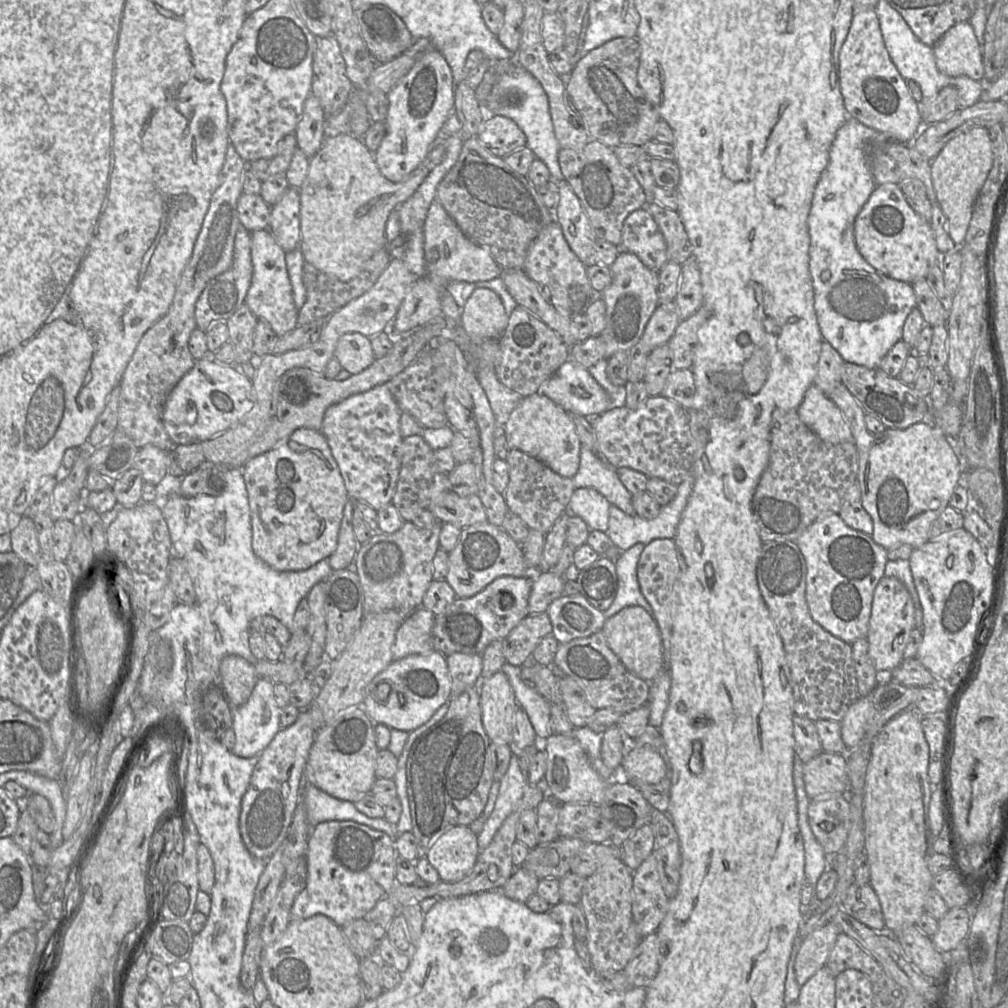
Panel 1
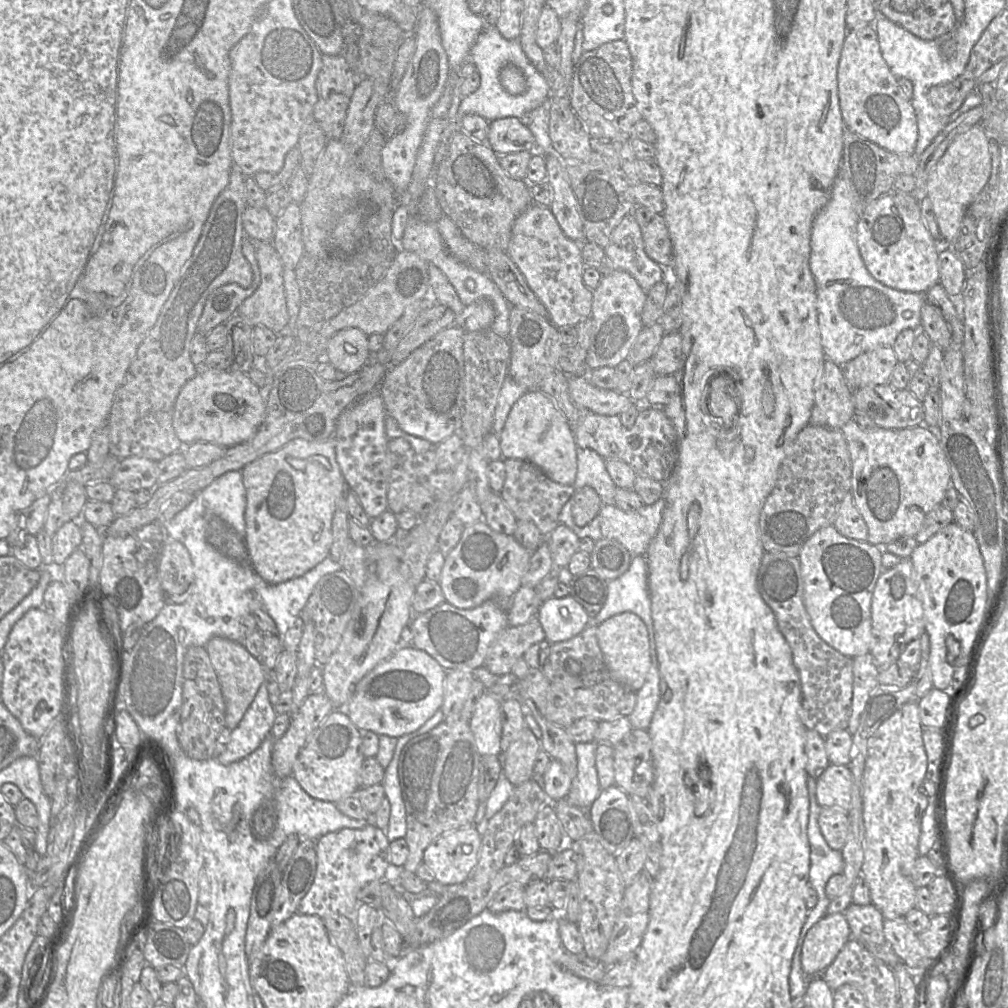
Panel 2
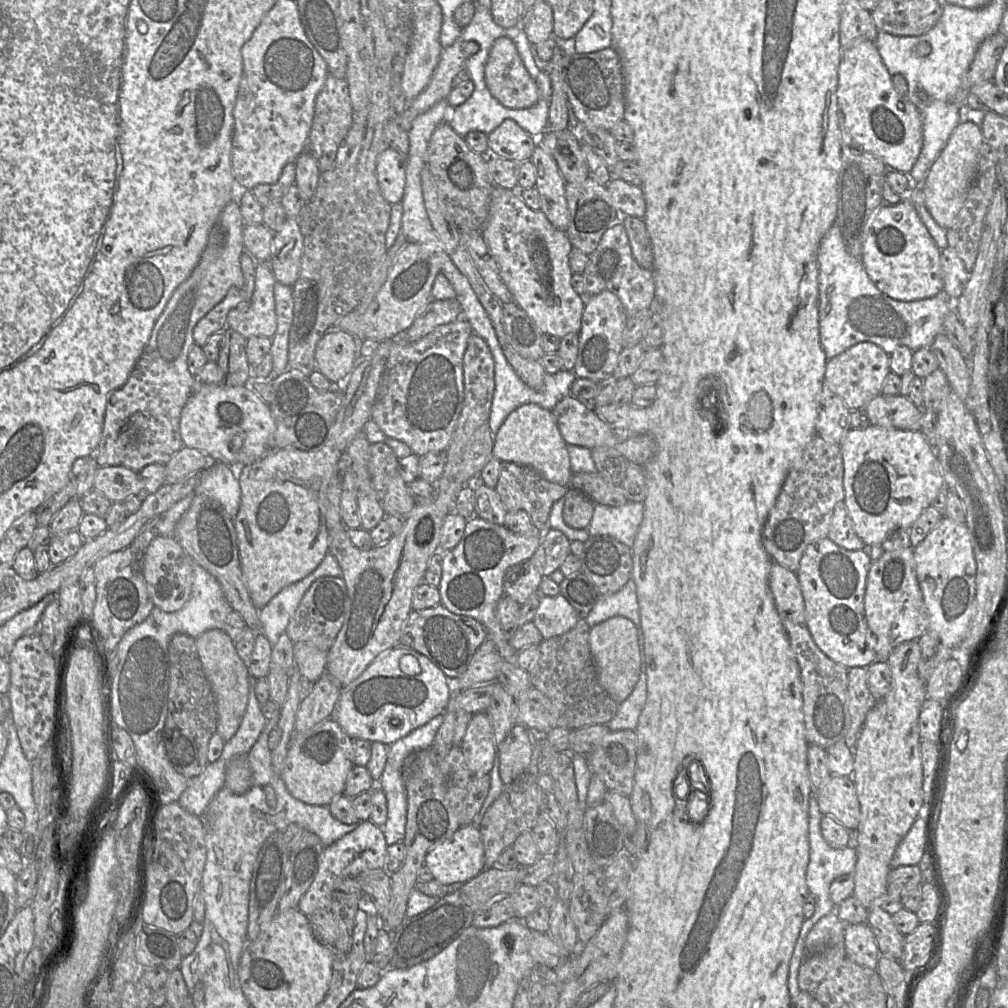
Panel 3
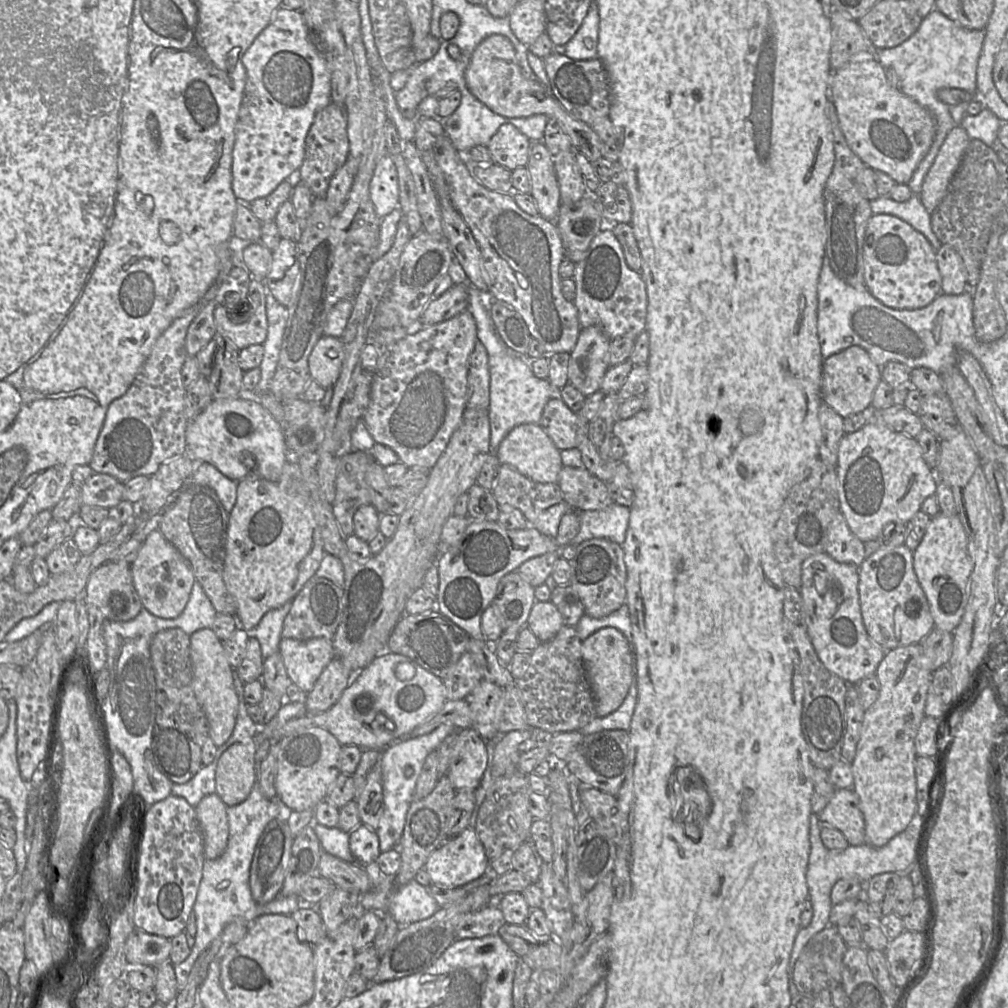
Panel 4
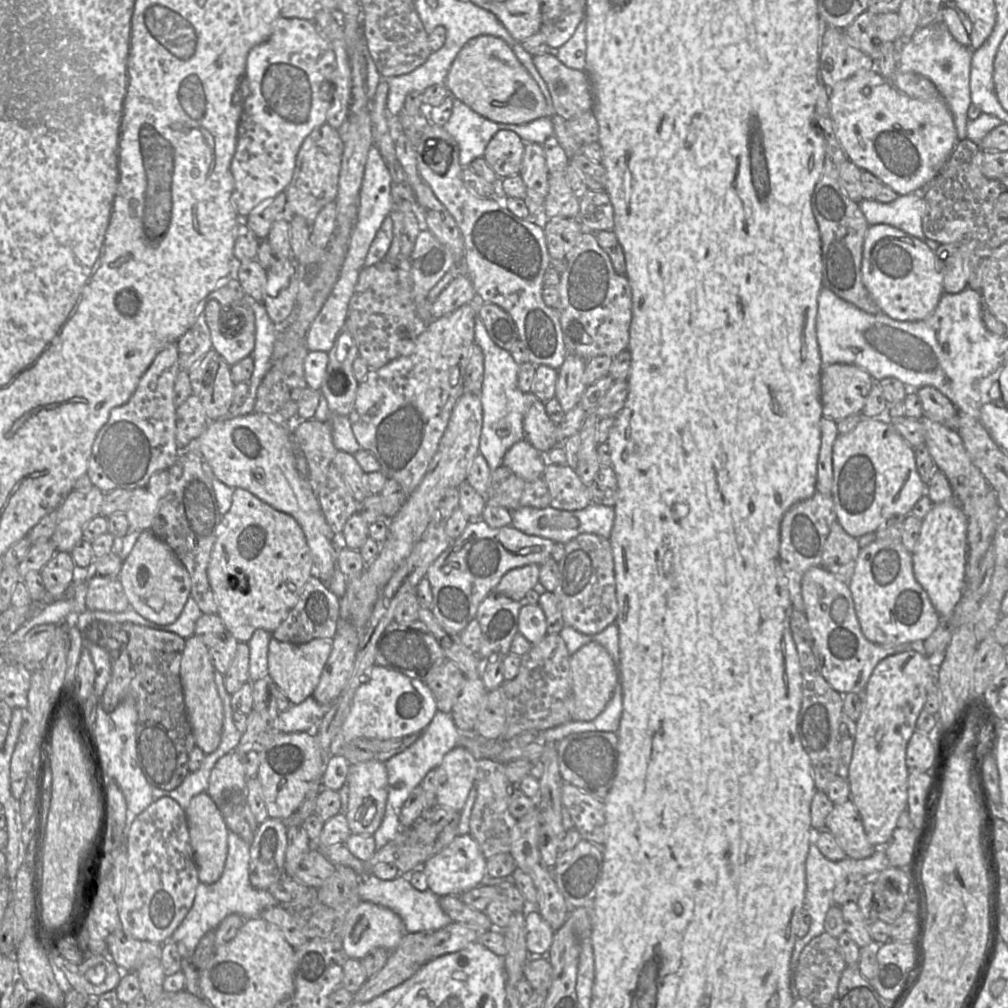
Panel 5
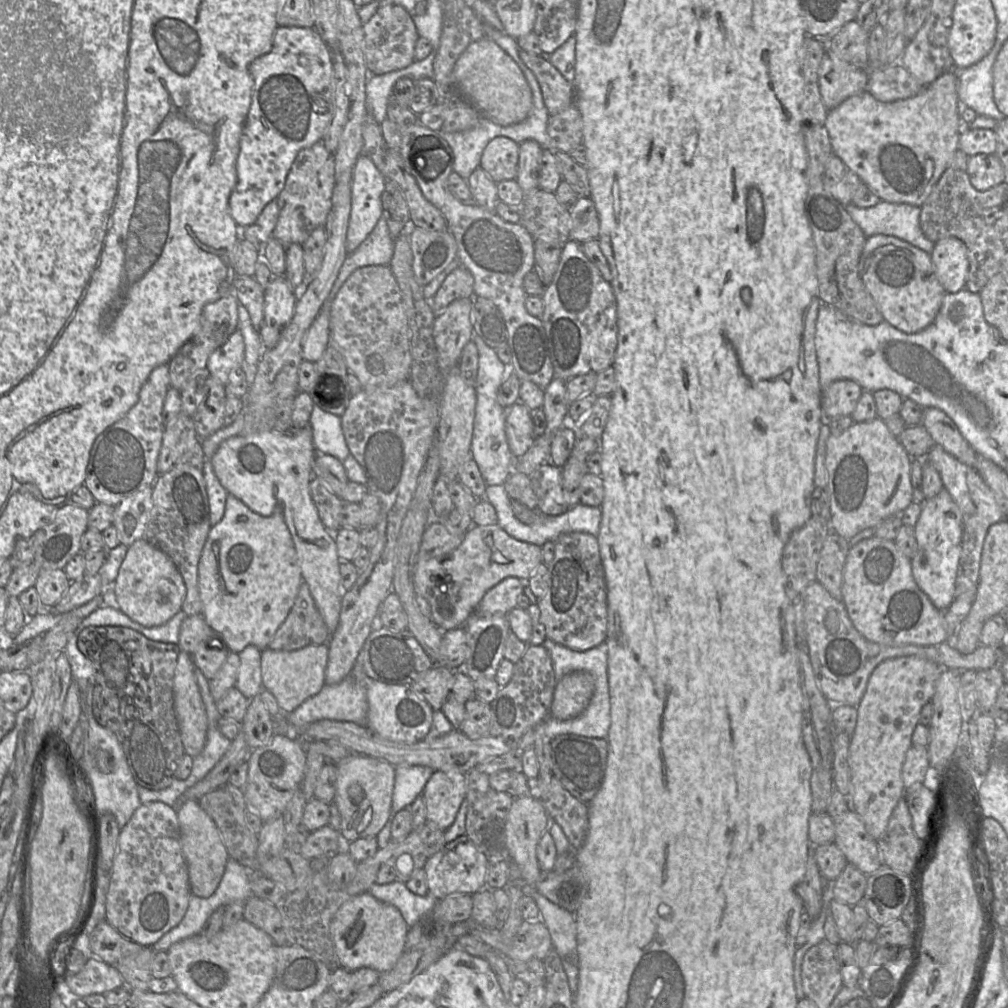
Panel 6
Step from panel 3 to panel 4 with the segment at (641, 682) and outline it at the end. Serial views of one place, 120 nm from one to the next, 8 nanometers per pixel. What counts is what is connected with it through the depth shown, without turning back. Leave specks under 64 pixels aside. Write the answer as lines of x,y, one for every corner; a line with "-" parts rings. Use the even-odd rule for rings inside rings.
633,660
633,677
632,683
630,685
629,691
620,705
620,707
614,712
610,713
605,717
596,717
593,721
588,723
586,726
580,728
578,731
583,735
593,734
604,730
625,730
628,731
630,728
632,716
635,710
635,706
637,703
637,676
634,674
634,660

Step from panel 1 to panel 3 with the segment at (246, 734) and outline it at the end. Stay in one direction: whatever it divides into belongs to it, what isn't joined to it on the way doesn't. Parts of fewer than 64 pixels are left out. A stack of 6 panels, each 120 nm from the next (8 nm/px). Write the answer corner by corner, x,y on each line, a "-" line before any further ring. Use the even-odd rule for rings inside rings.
250,676
248,703
244,717
236,733
225,742
219,757
220,763
227,764
236,755
247,755
265,727
267,719
261,712
260,703
254,692
256,680

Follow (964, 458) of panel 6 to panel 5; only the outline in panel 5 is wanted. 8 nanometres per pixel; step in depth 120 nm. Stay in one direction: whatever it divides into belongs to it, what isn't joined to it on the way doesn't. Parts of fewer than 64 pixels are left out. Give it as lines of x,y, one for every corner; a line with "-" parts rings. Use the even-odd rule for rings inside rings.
925,386
917,390
923,406
923,417
957,429
958,410
938,389

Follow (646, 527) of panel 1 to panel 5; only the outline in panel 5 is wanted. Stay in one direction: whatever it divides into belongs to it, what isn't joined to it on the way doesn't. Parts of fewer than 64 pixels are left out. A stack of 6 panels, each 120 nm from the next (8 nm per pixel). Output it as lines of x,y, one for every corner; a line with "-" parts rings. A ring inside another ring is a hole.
590,504
584,509
570,511
570,516
576,517
579,521
577,536
591,533
609,539
614,524
615,510
612,506

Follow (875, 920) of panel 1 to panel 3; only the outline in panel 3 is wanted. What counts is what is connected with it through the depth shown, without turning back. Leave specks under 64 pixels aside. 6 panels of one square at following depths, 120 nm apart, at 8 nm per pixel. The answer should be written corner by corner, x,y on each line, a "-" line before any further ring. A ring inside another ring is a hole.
867,922
847,924
844,944
847,958
860,966
872,970
877,969
877,962
881,953

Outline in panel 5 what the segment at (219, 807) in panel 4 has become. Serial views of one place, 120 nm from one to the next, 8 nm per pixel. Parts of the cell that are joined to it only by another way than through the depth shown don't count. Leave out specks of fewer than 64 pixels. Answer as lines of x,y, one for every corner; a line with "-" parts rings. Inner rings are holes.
207,792
194,796
185,809
190,843
198,869
199,882
212,884
222,875
228,852
228,828
217,804

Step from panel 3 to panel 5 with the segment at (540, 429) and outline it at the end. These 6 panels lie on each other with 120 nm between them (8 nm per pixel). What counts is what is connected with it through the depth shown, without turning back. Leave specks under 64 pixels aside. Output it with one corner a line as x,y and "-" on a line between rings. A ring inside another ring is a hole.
526,439
515,443
504,455
503,465
526,481
542,478
547,459

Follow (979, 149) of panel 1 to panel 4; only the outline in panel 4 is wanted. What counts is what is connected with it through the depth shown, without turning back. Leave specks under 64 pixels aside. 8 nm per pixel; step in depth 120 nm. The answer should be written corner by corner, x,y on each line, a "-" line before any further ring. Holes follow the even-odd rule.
955,125
941,145
918,195
930,215
944,199
970,140
967,131
961,125

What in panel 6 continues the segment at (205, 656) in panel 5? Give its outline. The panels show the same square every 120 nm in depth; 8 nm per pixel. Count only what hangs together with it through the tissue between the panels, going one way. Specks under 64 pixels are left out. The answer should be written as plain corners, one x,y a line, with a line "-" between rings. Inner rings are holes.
180,651
174,672
174,709
185,754
200,754
206,743
208,720
198,684
195,664
186,651

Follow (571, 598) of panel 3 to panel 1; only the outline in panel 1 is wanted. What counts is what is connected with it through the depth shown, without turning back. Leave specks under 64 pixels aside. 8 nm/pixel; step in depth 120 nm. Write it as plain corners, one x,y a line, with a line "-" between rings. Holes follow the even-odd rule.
600,555
590,565
579,571
578,590
591,605
601,612
612,604
618,587
615,561

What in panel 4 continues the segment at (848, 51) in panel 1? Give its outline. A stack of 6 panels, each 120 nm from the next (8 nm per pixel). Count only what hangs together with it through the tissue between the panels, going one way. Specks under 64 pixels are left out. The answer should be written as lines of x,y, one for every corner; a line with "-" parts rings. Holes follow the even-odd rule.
859,53
830,74
831,102
852,151
874,171
888,174
896,184
907,184
927,154
936,130
930,112
893,89
875,55

